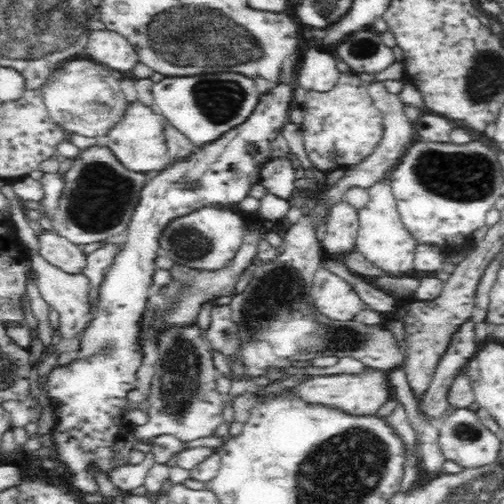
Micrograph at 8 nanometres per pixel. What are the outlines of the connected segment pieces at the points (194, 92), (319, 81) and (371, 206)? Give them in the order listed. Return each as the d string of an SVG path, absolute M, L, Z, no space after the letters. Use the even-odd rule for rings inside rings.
M236 71L164 78L154 86L153 95L155 106L160 108L162 116L198 145L212 142L232 127L245 122L260 100L253 78Z
M318 50L306 52L302 60L302 68L298 68L298 84L302 88L324 92L336 86L338 78L340 78L340 72L334 56Z
M388 178L369 189L370 198L364 208L359 209L359 231L354 250L360 253L368 264L376 268L381 278L415 276L414 249L416 241L408 236L396 212L396 201L389 190Z

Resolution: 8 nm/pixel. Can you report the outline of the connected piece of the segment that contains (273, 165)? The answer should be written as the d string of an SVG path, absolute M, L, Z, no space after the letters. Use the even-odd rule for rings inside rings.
M276 157L272 158L263 166L261 185L268 188L271 194L288 199L296 192L296 173L302 168L294 165L291 158Z

